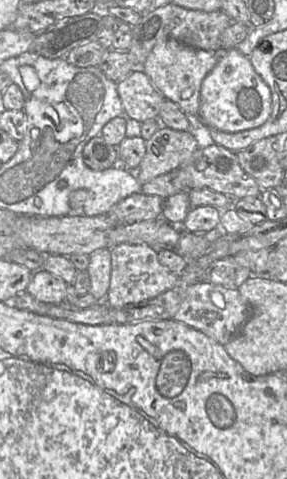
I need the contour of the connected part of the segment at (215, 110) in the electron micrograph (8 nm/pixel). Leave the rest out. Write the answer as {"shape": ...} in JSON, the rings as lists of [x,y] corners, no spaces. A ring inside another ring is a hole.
{"shape":[[[237,48],[223,50],[217,64],[202,82],[198,118],[208,128],[240,132],[261,126],[271,113],[271,90],[255,71],[249,56]]]}

